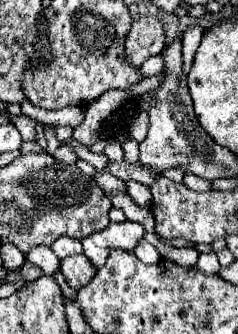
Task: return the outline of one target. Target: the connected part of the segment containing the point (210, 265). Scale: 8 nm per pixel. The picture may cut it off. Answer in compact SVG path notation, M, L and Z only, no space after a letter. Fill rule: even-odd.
M202 253L198 259L198 271L202 271L204 275L216 275L220 271L220 263L216 261L214 253Z

